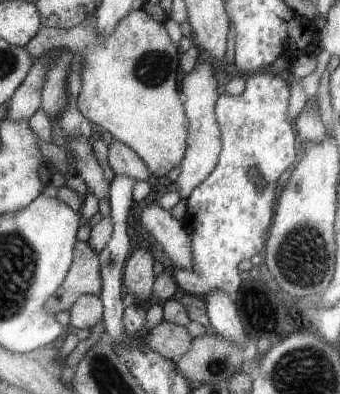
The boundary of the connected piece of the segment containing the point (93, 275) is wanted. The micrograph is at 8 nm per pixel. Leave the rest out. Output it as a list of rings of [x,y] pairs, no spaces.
[[[76,241],[70,268],[58,288],[46,299],[44,303],[45,313],[54,316],[59,311],[68,310],[74,304],[74,301],[83,294],[98,296],[100,283],[97,254],[87,242]]]

